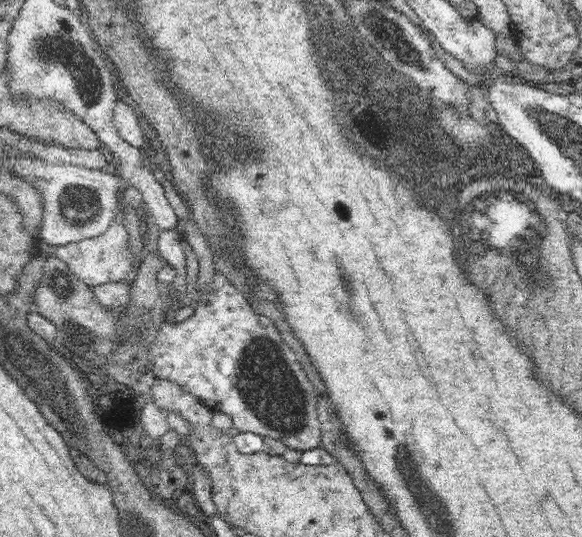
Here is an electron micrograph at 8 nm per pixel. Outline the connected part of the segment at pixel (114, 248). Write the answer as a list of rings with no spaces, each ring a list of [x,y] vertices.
[[[122,203],[116,205],[115,218],[108,231],[95,238],[83,239],[79,242],[70,242],[66,245],[51,247],[46,245],[39,239],[38,246],[42,254],[56,254],[64,260],[69,267],[69,270],[78,276],[78,279],[87,283],[90,287],[94,285],[102,285],[106,282],[128,280],[128,284],[132,285],[132,281],[137,274],[138,263],[133,261],[132,252],[129,250],[128,232],[123,224],[125,215],[122,208]]]

